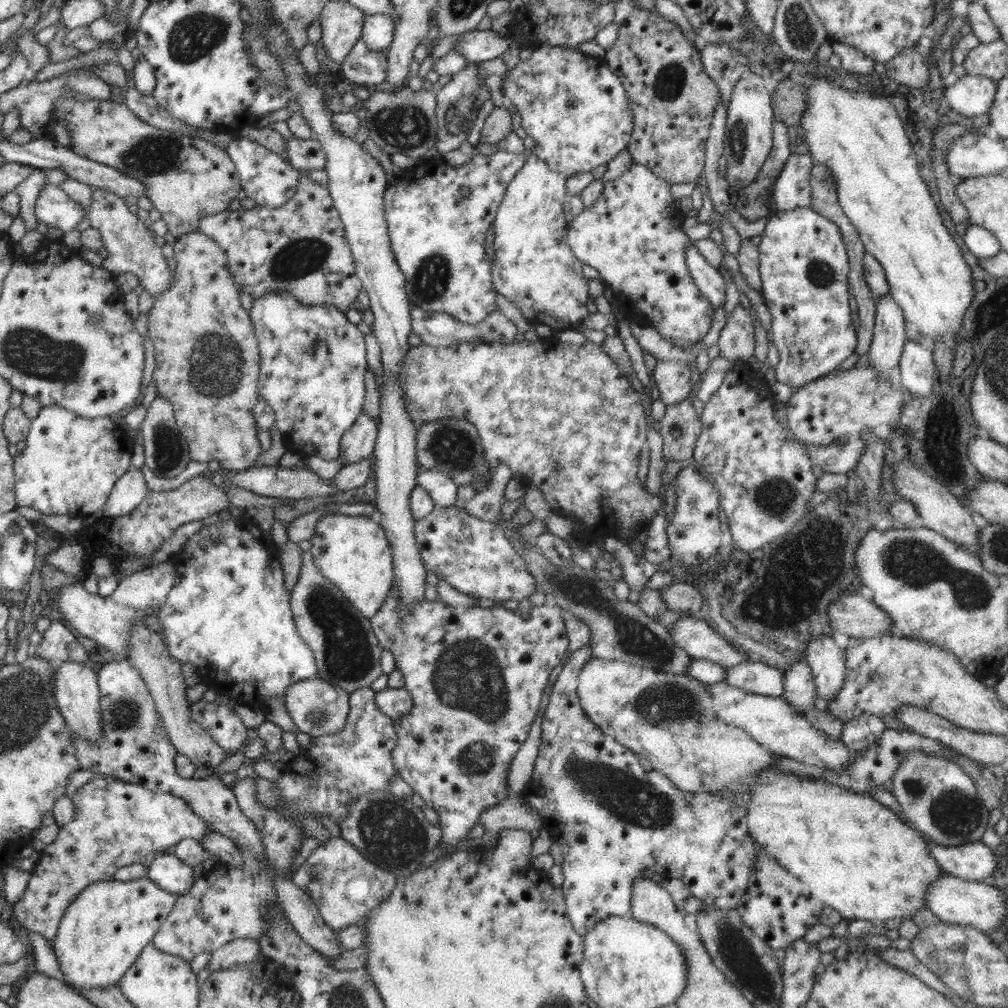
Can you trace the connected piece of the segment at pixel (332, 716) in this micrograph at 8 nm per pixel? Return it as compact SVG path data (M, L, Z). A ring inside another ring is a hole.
M318 676L305 681L294 682L294 684L287 686L283 703L298 732L304 732L311 737L323 736L329 740L331 735L342 730L349 715L349 694L342 688L335 687ZM314 713L321 716L319 722L313 722L309 719L309 716Z

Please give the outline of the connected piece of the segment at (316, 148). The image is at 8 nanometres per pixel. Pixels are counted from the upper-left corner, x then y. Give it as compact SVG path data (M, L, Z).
M293 136L284 140L284 148L286 158L299 171L320 170L326 166L326 154L316 138L303 140Z

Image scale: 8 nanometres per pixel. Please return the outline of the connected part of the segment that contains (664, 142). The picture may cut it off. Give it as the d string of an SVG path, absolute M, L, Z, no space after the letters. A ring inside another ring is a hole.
M634 10L618 25L618 40L604 56L610 71L618 76L632 111L634 128L626 151L633 163L646 166L671 184L695 182L705 165L705 144L717 104L719 89L704 71L699 50L682 34L679 26L648 10Z

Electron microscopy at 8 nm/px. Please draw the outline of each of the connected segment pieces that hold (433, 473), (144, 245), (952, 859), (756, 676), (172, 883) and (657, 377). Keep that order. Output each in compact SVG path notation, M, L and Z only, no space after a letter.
M419 467L416 482L417 486L428 492L430 499L438 506L444 508L457 506L459 502L457 496L458 486L447 474L438 472L436 469Z
M96 186L92 188L93 201L89 206L87 218L90 220L90 226L100 233L103 246L108 251L101 268L116 277L119 274L128 274L128 272L134 274L139 280L139 290L144 290L155 298L164 293L166 289L170 289L173 274L168 269L161 246L154 242L154 233L149 228L149 223L133 214L123 197L104 188Z
M982 841L962 846L944 846L927 842L929 853L943 872L969 881L987 882L996 870L996 857Z
M746 661L725 667L725 681L734 688L752 694L782 697L784 672L764 662Z
M159 854L149 865L146 881L154 883L162 890L183 895L194 884L193 867L182 862L176 855Z
M655 361L653 379L664 404L673 405L689 397L693 387L691 371L690 365L680 361Z

